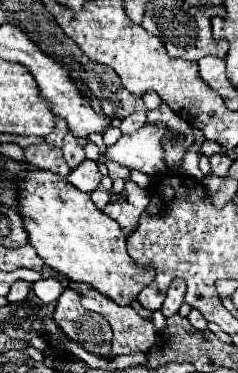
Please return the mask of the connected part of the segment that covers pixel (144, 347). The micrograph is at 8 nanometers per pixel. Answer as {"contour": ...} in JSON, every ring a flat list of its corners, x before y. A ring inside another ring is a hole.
{"contour":[[89,290,87,296,81,296,81,304,89,310,99,312,113,328,113,348,111,354,133,354,147,352,155,338,155,326,149,318,141,318,131,306,119,306,97,290]]}

